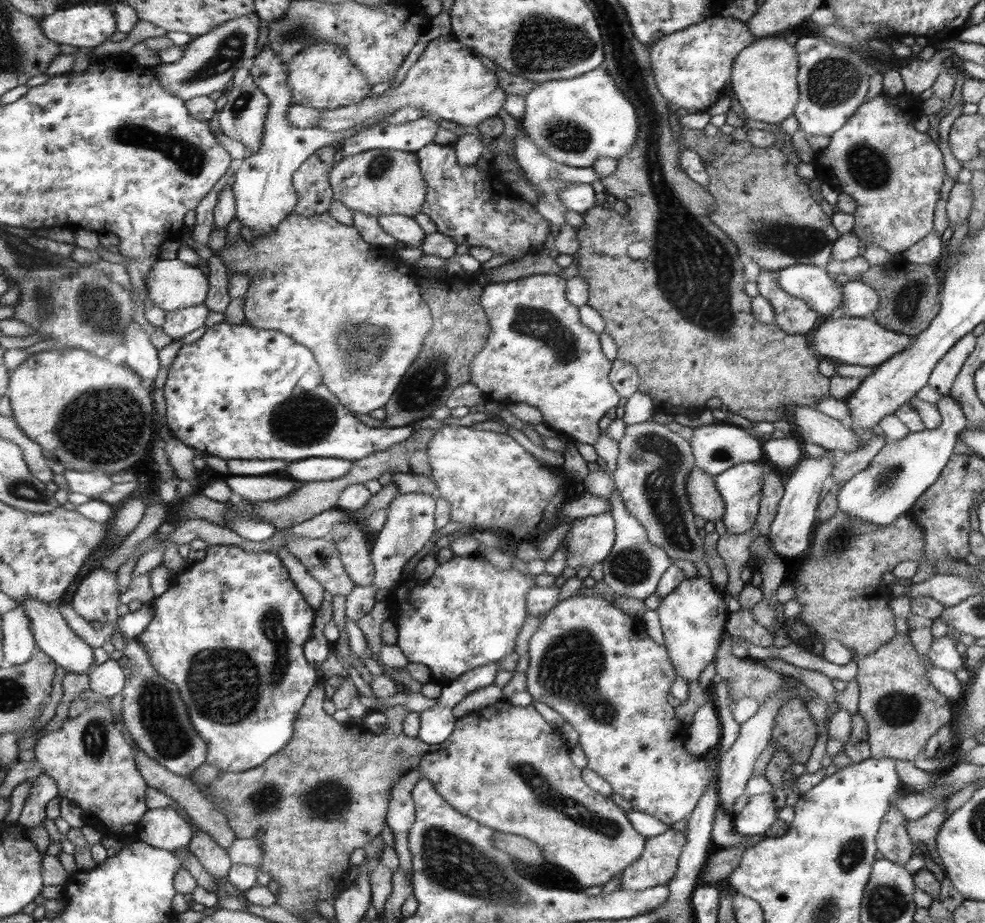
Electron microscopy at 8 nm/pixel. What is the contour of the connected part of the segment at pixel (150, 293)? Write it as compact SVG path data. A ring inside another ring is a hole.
M159 260L144 282L146 298L165 312L203 303L207 294L205 276L181 260Z

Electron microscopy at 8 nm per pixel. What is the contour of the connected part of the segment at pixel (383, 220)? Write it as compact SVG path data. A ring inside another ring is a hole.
M383 215L376 217L376 221L385 234L389 234L395 240L403 242L407 247L420 248L424 232L412 217Z

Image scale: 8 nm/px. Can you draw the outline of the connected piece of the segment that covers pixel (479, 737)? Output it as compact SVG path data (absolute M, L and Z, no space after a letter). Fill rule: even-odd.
M500 699L491 706L472 710L465 716L456 719L452 733L438 748L438 751L427 753L419 759L419 764L415 769L418 770L418 777L420 779L429 779L434 783L438 793L442 795L456 811L467 815L467 818L475 819L478 823L491 827L495 831L519 835L534 842L541 849L545 862L552 863L557 867L560 866L563 870L567 870L582 890L591 886L602 887L605 882L609 882L611 878L619 875L626 866L629 866L633 861L637 861L640 857L647 838L643 838L643 836L633 830L631 823L626 819L623 809L617 807L609 797L600 795L596 793L595 790L591 790L584 780L579 778L579 769L575 768L571 760L569 760L569 754L567 754L569 748L567 748L566 742L563 742L562 735L560 732L557 732L556 728L551 728L551 726L535 712L533 705L530 704L523 707L514 706L507 700Z

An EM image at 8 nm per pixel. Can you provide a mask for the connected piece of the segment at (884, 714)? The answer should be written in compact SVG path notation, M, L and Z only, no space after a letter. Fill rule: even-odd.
M904 634L885 642L871 655L850 653L850 662L857 663L857 710L867 725L870 756L913 762L920 757L927 739L953 716L953 704L927 681L931 661L919 657L910 636Z

